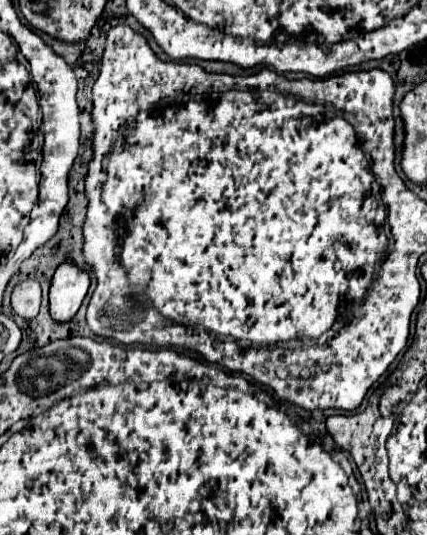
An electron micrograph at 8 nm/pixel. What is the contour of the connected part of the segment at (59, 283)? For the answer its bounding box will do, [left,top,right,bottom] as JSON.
[49,260,91,322]

